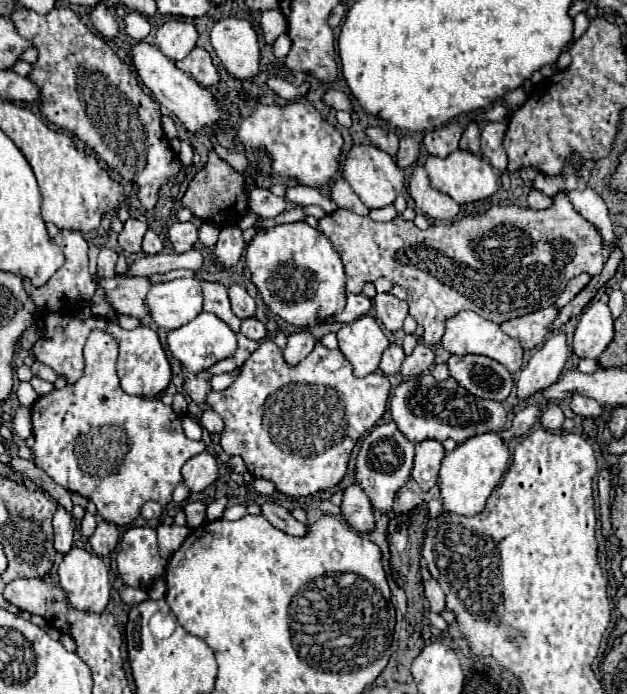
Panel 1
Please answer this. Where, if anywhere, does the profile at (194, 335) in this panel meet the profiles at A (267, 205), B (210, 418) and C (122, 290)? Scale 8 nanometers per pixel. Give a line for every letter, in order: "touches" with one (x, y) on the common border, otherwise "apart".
A: apart
B: apart
C: apart

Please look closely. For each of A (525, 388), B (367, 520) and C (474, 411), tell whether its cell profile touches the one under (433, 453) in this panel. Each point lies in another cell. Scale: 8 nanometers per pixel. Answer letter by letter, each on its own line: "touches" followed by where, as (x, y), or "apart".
A: apart
B: apart
C: touches (428, 438)

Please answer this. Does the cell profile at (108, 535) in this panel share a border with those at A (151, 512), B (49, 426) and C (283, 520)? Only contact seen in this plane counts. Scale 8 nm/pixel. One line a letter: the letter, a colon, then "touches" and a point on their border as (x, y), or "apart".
A: apart
B: touches (108, 521)
C: apart

